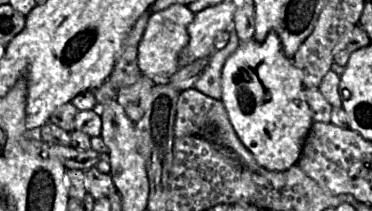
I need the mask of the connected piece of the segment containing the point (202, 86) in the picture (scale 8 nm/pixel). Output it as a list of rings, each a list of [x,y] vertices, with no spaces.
[[[233,21],[227,30],[230,33],[228,44],[209,58],[206,69],[193,86],[195,90],[216,100],[222,97],[221,74],[224,63],[240,44]]]

